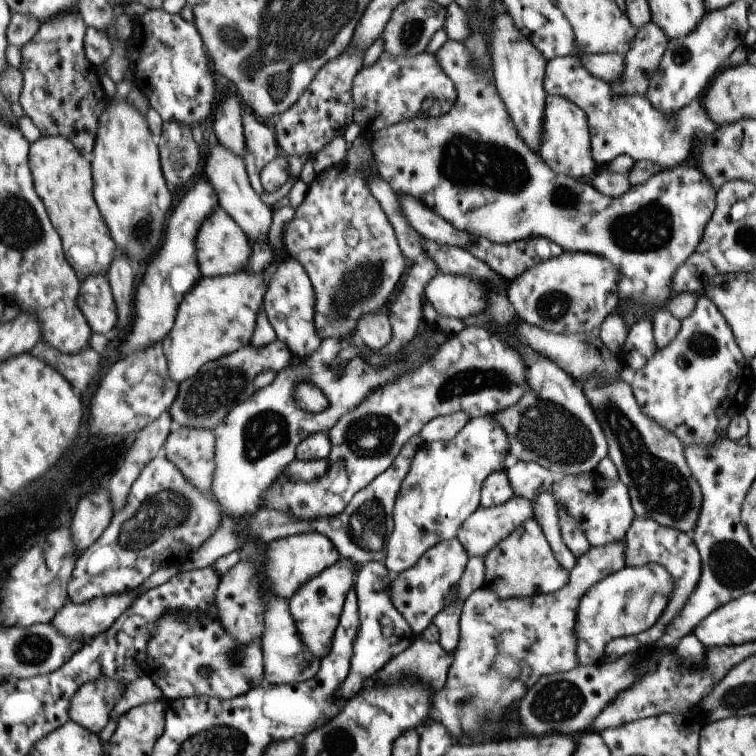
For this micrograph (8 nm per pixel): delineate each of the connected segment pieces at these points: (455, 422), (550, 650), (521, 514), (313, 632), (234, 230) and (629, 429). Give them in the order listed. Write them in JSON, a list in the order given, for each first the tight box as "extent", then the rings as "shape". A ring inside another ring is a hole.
[{"extent":[418,410,469,443],"shape":[[[461,410],[453,414],[441,415],[429,420],[421,428],[418,435],[426,443],[443,441],[447,442],[469,422],[469,416]]]},{"extent":[429,541,625,742],"shape":[[[625,541],[611,542],[607,546],[589,547],[589,550],[576,558],[575,566],[568,572],[568,580],[565,586],[552,593],[534,594],[521,598],[499,598],[493,591],[481,586],[475,589],[473,594],[469,594],[462,604],[462,611],[458,620],[458,643],[453,650],[453,660],[447,671],[442,689],[436,690],[431,696],[429,702],[429,721],[443,724],[443,728],[449,732],[453,742],[459,742],[461,736],[475,734],[477,730],[488,739],[503,735],[507,718],[509,718],[512,709],[523,698],[523,695],[533,686],[541,676],[560,673],[571,670],[578,665],[577,656],[575,656],[575,612],[579,604],[579,599],[586,590],[589,590],[593,584],[597,584],[606,576],[617,572],[625,565],[623,558],[625,550]],[[497,656],[511,658],[515,660],[521,670],[514,671],[509,676],[503,676],[499,672],[491,674],[489,666]]]},{"extent":[456,496,533,557],"shape":[[[512,496],[497,506],[477,507],[457,529],[456,539],[468,556],[484,557],[489,550],[497,546],[502,538],[509,536],[519,524],[533,518],[533,502],[526,498]]]},{"extent":[288,558,357,659],"shape":[[[340,558],[335,564],[299,586],[288,600],[289,614],[294,620],[295,630],[297,630],[301,642],[305,644],[305,648],[315,658],[322,659],[329,654],[331,639],[342,611],[347,590],[354,586],[357,571],[353,568],[353,564],[352,560]]]},{"extent":[195,206,249,277],"shape":[[[219,206],[207,216],[195,236],[195,262],[201,277],[214,277],[238,273],[249,257],[248,238],[237,223]]]},{"extent":[579,376,701,533],"shape":[[[591,376],[579,386],[605,434],[607,457],[613,462],[618,479],[627,486],[634,516],[651,518],[683,533],[693,530],[701,508],[701,491],[685,462],[679,439],[639,410],[630,384],[621,380],[605,382],[601,376]]]}]

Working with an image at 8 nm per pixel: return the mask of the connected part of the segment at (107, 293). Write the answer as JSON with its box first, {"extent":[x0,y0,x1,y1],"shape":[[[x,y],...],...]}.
{"extent":[77,274,116,334],"shape":[[[95,274],[80,280],[77,308],[92,332],[107,334],[116,326],[116,308],[106,274]]]}

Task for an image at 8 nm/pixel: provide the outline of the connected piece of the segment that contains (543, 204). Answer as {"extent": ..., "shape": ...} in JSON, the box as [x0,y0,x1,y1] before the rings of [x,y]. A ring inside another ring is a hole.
{"extent":[369,40,716,328],"shape":[[[446,40],[436,50],[434,55],[437,59],[437,64],[439,64],[439,68],[443,70],[443,74],[449,78],[451,84],[454,86],[456,92],[455,102],[453,102],[451,110],[449,110],[447,114],[439,116],[439,118],[415,117],[411,118],[411,120],[405,120],[386,126],[370,134],[369,150],[371,151],[373,160],[375,160],[375,166],[377,166],[379,176],[381,176],[397,194],[409,194],[411,198],[421,200],[427,208],[431,208],[437,216],[447,221],[453,228],[468,232],[472,234],[472,236],[481,236],[493,243],[511,243],[537,236],[537,238],[548,238],[551,242],[560,246],[563,251],[581,252],[587,250],[589,253],[601,255],[605,260],[609,260],[611,264],[614,264],[618,270],[617,296],[619,296],[621,302],[625,302],[625,310],[618,314],[623,318],[623,322],[625,322],[627,328],[637,321],[639,316],[643,316],[647,310],[653,310],[653,308],[657,308],[657,306],[660,308],[665,306],[665,302],[671,296],[671,278],[673,278],[673,274],[675,274],[679,265],[683,264],[685,259],[695,250],[695,246],[697,246],[699,240],[701,240],[703,228],[705,228],[705,224],[707,224],[711,214],[713,214],[716,191],[713,190],[706,176],[694,163],[683,163],[673,168],[662,169],[661,174],[654,174],[647,182],[643,182],[643,184],[630,186],[630,189],[626,190],[621,196],[611,198],[603,196],[603,194],[599,194],[597,190],[593,190],[591,183],[587,184],[587,182],[581,182],[581,180],[578,179],[562,174],[555,174],[555,172],[539,158],[539,155],[523,144],[523,140],[517,136],[517,130],[515,130],[515,126],[513,126],[513,122],[511,122],[511,118],[509,118],[509,114],[507,114],[507,110],[505,110],[505,106],[503,106],[503,102],[501,102],[497,90],[495,90],[492,70],[483,70],[481,66],[475,66],[473,60],[471,60],[471,54],[465,50],[465,46],[460,42]]]}

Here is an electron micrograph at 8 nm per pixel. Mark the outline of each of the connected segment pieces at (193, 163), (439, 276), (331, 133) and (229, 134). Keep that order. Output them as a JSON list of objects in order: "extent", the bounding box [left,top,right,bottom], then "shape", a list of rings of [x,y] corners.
[{"extent":[158,121,199,184],"shape":[[[162,121],[158,146],[158,159],[164,181],[183,184],[195,172],[199,174],[199,147],[193,141],[191,128],[175,121]]]},{"extent":[424,273,487,319],"shape":[[[437,273],[424,286],[424,302],[439,316],[465,319],[484,310],[487,294],[485,286],[469,276]]]},{"extent":[274,44,363,157],"shape":[[[351,44],[337,58],[326,62],[313,75],[309,86],[301,93],[297,102],[281,112],[274,120],[274,137],[280,153],[295,156],[312,157],[325,144],[337,135],[343,136],[347,125],[353,118],[353,100],[351,100],[351,84],[353,76],[359,72],[363,62],[363,50]]]},{"extent":[212,98,244,155],"shape":[[[227,98],[217,103],[213,115],[212,129],[218,140],[218,144],[229,148],[235,154],[241,155],[243,153],[243,129],[241,122],[241,115],[244,107],[235,98]]]}]

